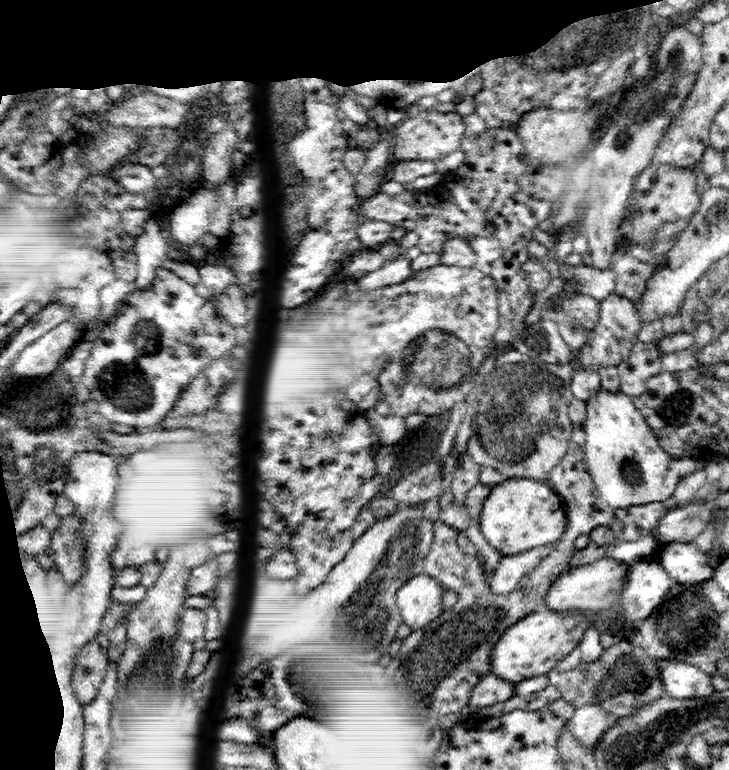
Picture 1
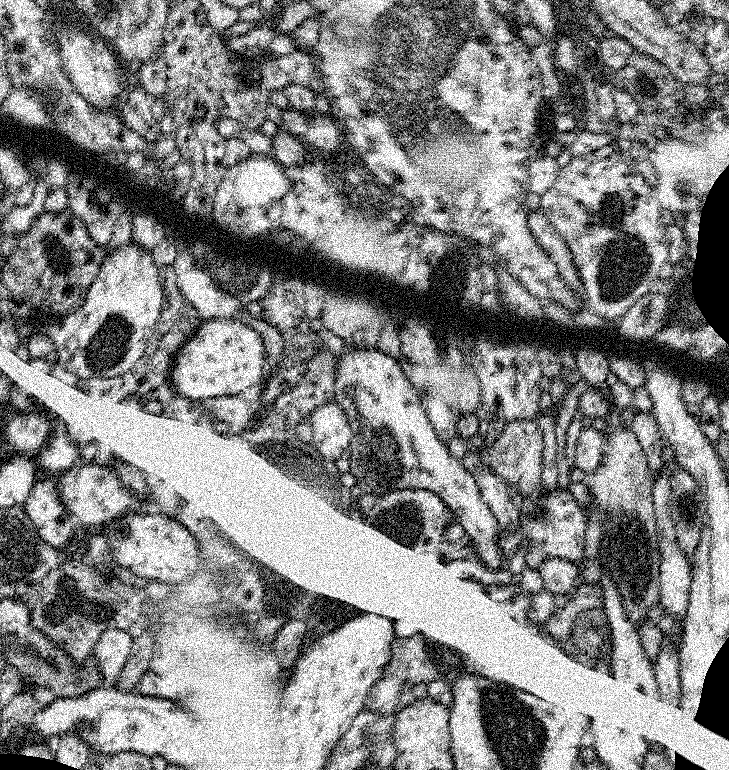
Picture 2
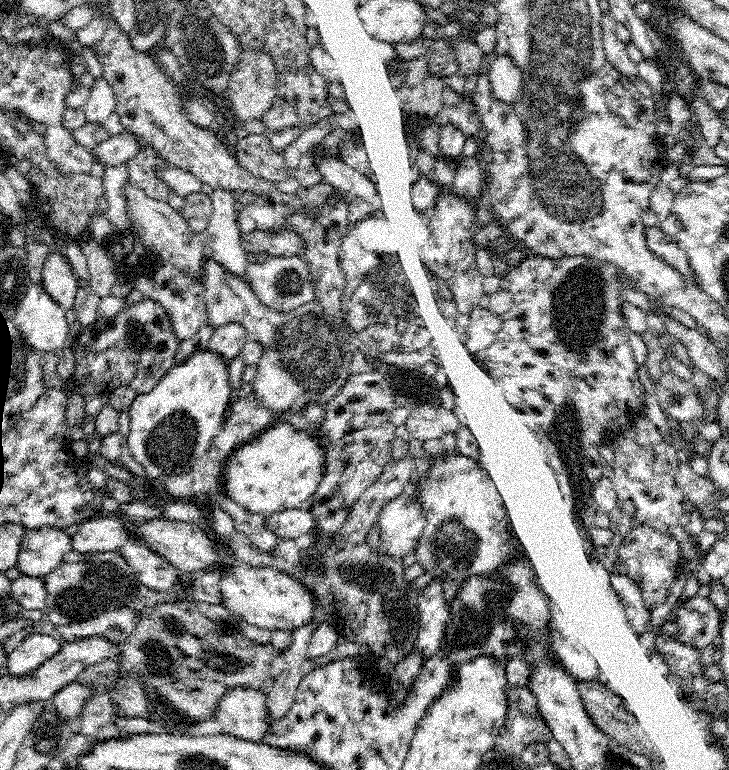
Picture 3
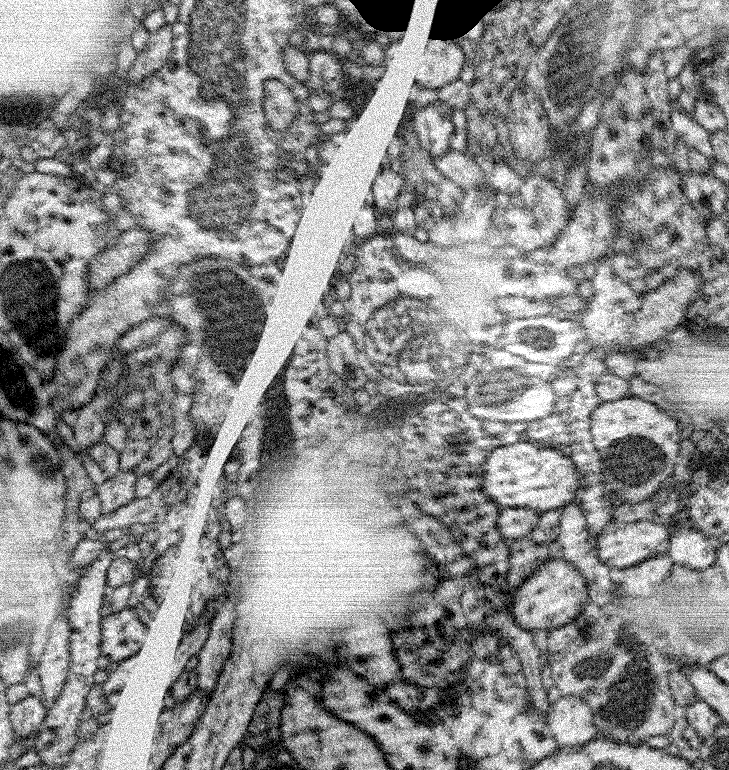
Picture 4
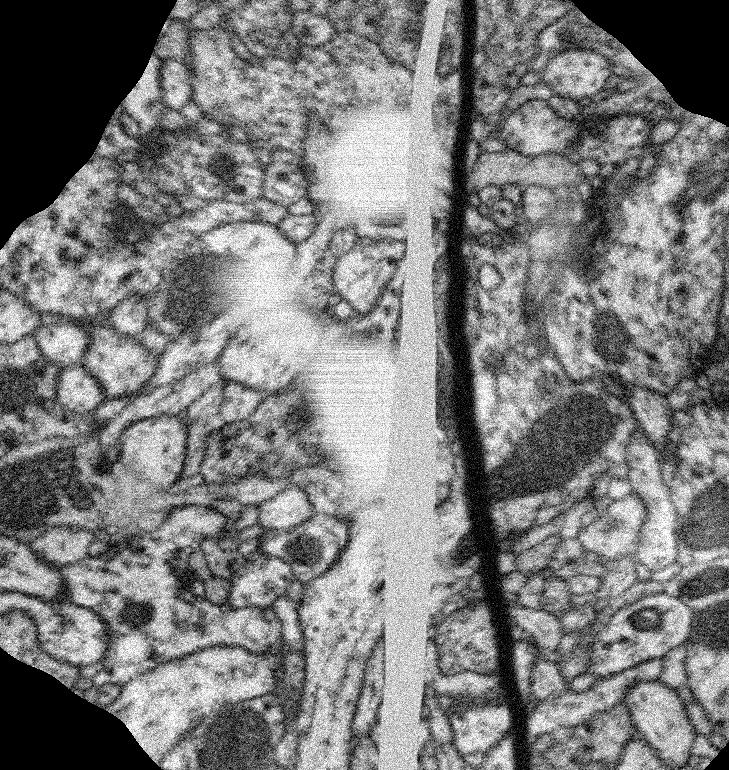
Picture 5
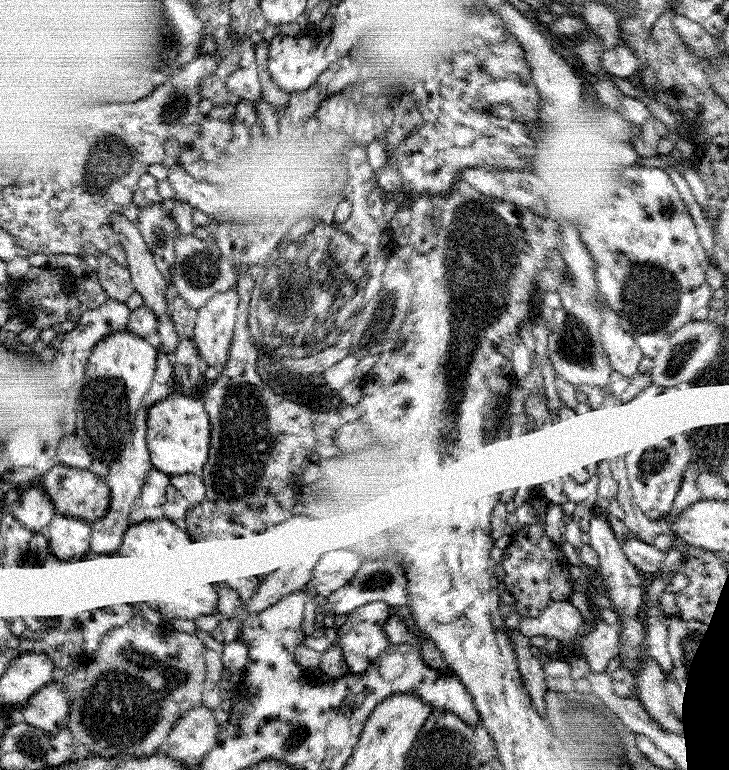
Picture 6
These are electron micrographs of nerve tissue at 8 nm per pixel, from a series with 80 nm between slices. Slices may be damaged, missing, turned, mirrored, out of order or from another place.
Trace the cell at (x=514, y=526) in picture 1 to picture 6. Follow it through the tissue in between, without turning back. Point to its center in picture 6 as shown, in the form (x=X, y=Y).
(x=178, y=431)

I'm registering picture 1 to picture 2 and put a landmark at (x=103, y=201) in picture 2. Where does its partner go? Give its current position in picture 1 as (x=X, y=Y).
(x=631, y=366)

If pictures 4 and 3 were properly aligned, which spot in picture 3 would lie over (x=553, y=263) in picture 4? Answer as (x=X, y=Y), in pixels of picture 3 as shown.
(x=261, y=199)

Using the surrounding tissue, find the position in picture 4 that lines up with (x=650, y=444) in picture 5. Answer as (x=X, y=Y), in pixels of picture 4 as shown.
(x=135, y=270)

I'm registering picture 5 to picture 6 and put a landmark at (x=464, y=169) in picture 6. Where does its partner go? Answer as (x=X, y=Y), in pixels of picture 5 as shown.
(x=607, y=360)

